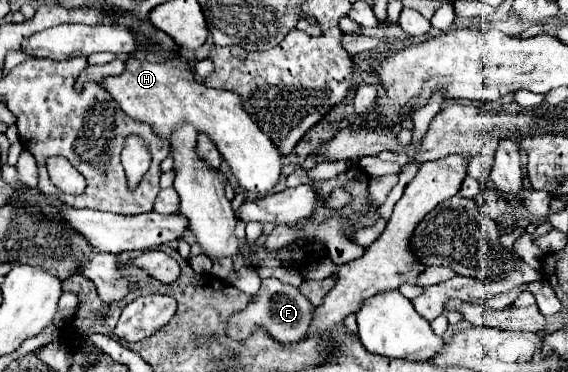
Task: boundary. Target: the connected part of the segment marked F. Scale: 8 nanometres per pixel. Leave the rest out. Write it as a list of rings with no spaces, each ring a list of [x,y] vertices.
[[[265,278],[261,282],[257,298],[243,312],[233,314],[229,318],[227,334],[235,340],[245,340],[253,330],[257,330],[259,326],[265,326],[267,332],[279,342],[299,342],[305,338],[307,326],[311,322],[309,308],[311,308],[311,302],[299,292],[299,288],[283,284],[277,278]]]

